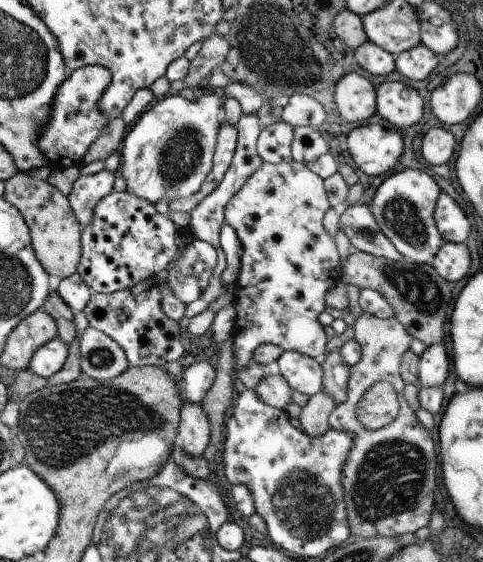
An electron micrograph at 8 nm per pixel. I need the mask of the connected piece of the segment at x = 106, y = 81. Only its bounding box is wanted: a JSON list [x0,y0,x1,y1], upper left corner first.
[38,65,111,170]

